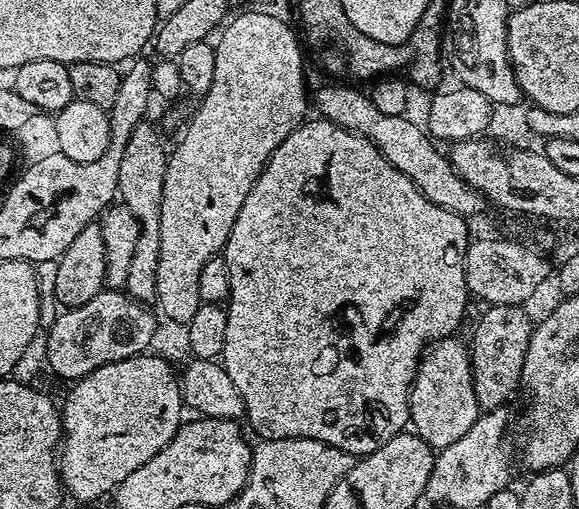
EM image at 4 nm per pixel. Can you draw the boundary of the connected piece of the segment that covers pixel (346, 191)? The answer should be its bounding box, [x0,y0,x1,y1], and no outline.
[221,121,469,456]

